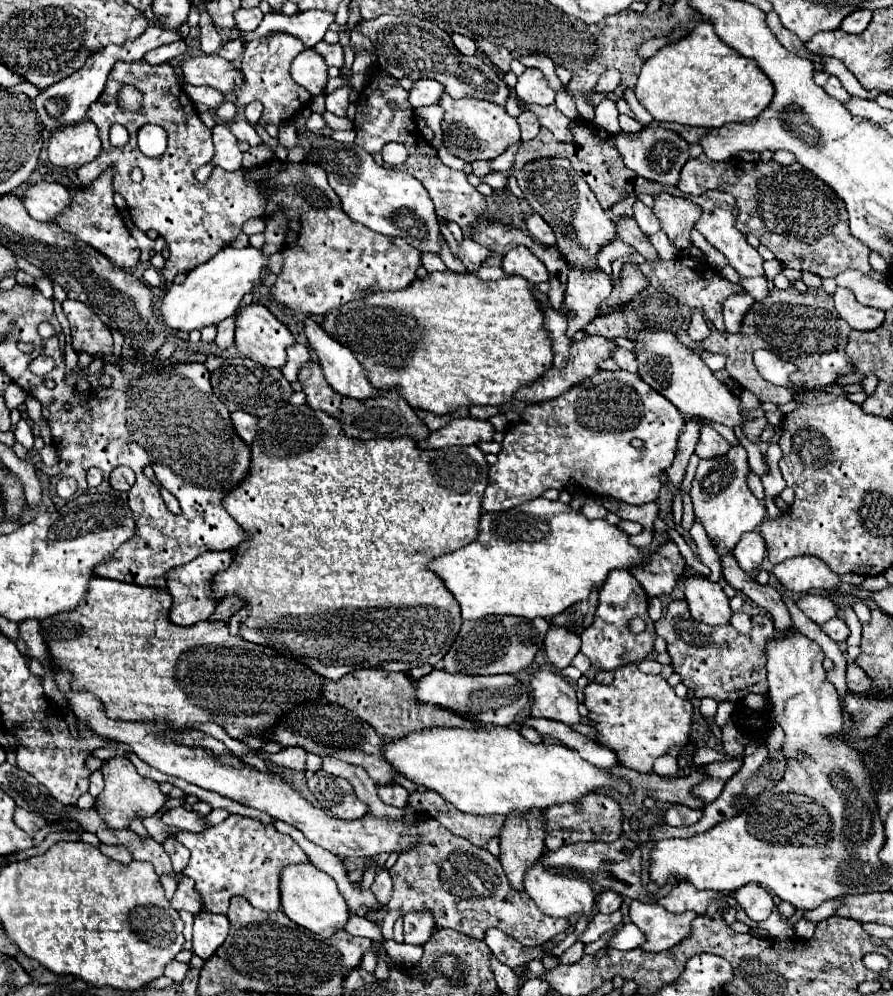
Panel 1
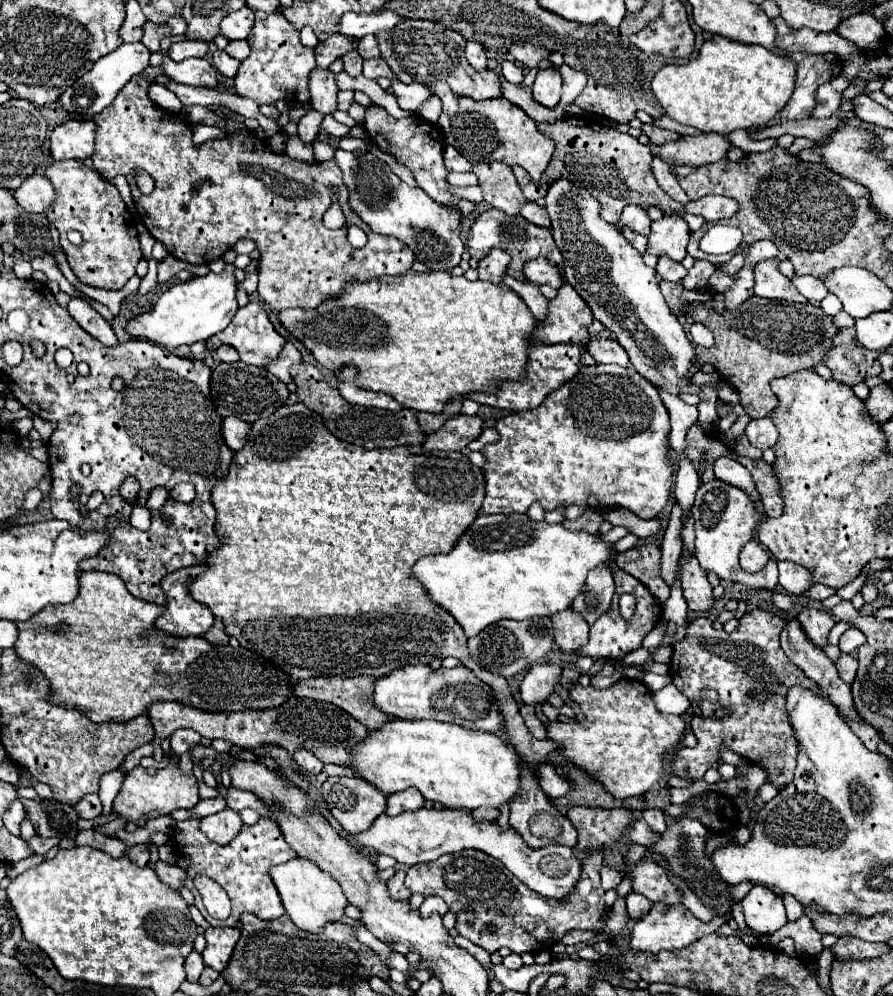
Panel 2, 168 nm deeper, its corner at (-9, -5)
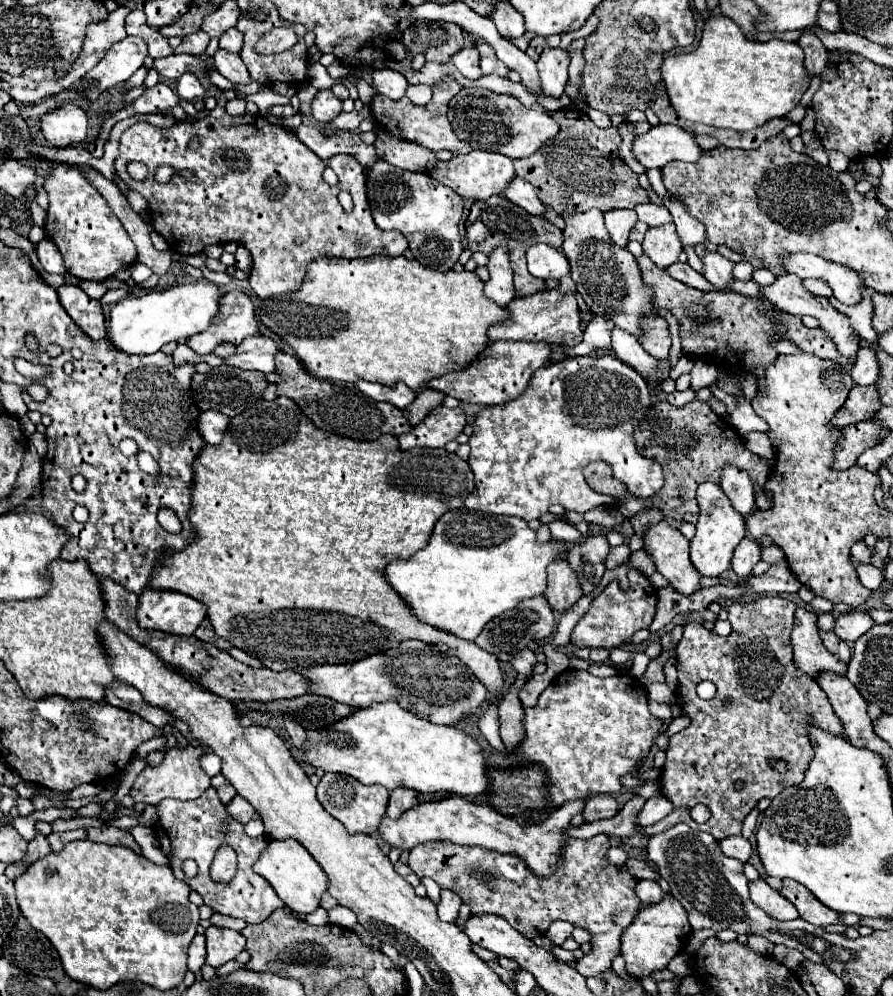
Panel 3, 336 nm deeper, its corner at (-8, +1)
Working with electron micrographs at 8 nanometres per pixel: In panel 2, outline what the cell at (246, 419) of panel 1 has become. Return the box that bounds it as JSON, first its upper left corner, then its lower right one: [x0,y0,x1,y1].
[223,417,251,451]

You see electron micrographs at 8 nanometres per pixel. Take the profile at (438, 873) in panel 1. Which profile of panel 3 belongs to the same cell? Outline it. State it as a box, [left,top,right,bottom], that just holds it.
[408,835,640,977]

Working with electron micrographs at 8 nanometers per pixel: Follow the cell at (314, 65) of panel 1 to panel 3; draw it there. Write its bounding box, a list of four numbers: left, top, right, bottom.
[312,89,342,123]

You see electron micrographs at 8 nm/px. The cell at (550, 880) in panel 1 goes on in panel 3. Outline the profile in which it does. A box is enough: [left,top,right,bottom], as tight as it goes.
[378,797,588,877]

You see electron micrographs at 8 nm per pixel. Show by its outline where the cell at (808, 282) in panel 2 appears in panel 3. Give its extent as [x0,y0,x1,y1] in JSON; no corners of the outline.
[802,279,832,297]

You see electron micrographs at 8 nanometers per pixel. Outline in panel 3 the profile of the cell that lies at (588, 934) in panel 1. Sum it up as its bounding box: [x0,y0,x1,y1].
[546,921,572,945]

